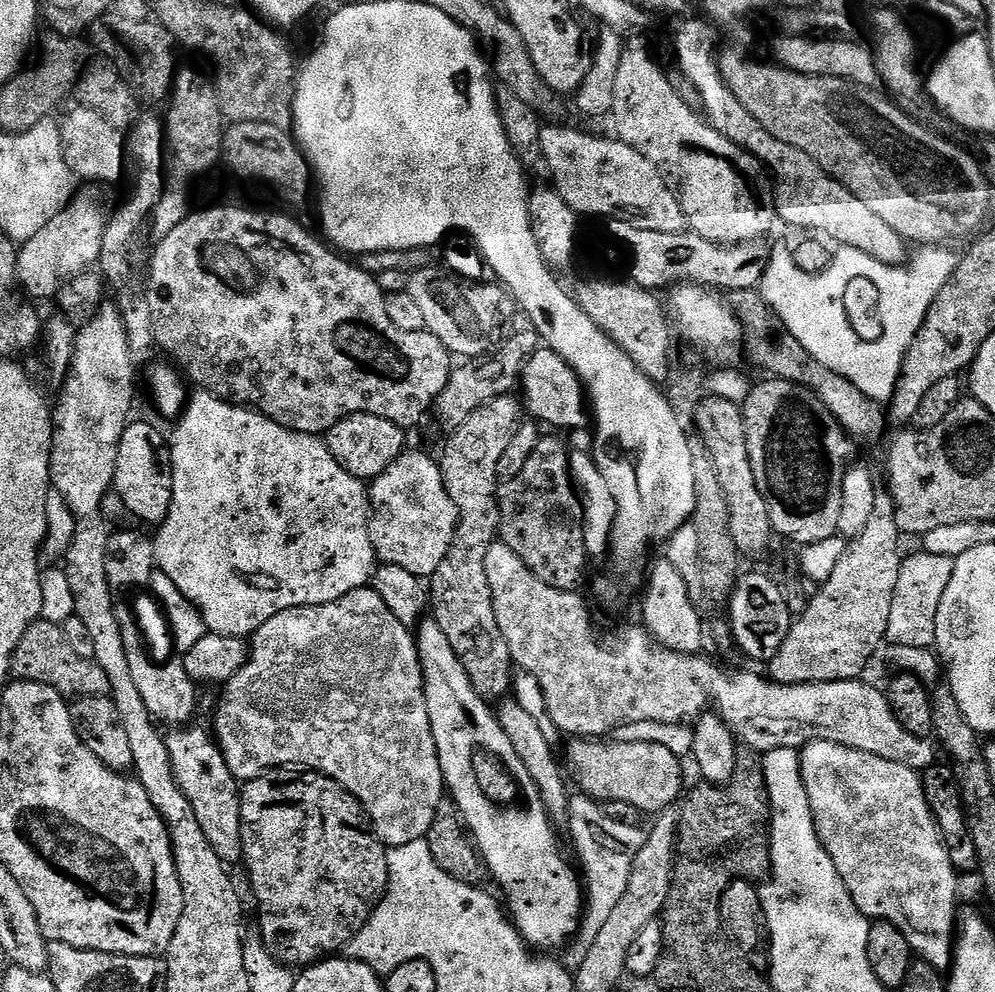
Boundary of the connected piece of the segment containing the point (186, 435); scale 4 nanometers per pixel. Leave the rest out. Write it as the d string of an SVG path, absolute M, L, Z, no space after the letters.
M196 390L182 413L175 421L176 429L170 432L170 451L172 454L172 501L163 524L159 525L157 536L154 536L156 546L156 563L159 571L165 572L182 590L182 594L200 611L205 629L217 632L223 636L251 637L274 614L282 614L282 610L305 608L306 606L322 606L350 594L354 590L365 587L371 581L372 573L378 567L374 535L368 529L370 519L370 501L365 481L354 478L330 454L327 443L320 436L307 436L301 432L291 432L268 416L247 406L232 403L231 400L221 400L211 392Z

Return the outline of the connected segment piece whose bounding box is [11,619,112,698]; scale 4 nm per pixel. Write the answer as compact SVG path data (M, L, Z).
M39 619L31 624L22 634L22 642L18 642L16 653L12 656L11 675L17 680L33 680L46 686L54 686L54 690L64 693L65 697L78 696L111 696L110 678L106 678L106 670L98 666L95 660L87 660L78 654L66 642L66 634L59 624Z

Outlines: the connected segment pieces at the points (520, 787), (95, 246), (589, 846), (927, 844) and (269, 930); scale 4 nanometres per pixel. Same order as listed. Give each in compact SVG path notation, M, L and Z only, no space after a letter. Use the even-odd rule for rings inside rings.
M425 618L420 621L418 631L415 633L416 649L418 650L418 658L422 666L422 674L424 675L424 693L426 694L426 714L430 714L430 730L434 734L434 742L438 750L438 762L442 766L442 774L447 791L450 798L456 803L456 807L463 817L465 825L471 834L473 841L477 846L477 851L481 855L481 859L485 863L485 867L489 875L496 880L500 886L504 896L504 902L517 932L523 937L526 944L536 950L552 950L548 948L558 948L566 943L576 932L579 933L580 923L584 914L584 886L579 873L574 872L569 862L564 856L560 840L556 834L557 829L551 820L551 816L542 802L541 792L538 786L535 786L530 772L522 763L522 758L518 758L518 752L510 742L510 738L502 730L497 713L490 709L489 701L480 696L474 690L474 686L470 682L470 674L466 674L466 670L462 666L462 662L458 658L458 654L454 654L454 646L450 646L450 638L446 638L446 633L442 630L442 626L438 626L435 618Z
M84 187L73 195L62 211L46 222L46 226L42 226L42 230L38 230L38 234L34 234L34 238L19 245L16 254L16 283L23 295L33 301L51 301L62 285L99 265L102 238L106 234L110 212L104 209L104 196L99 192L99 187Z
M583 794L569 799L566 831L572 835L572 844L584 866L582 880L586 885L586 915L582 928L584 932L588 931L589 937L594 937L598 930L602 930L602 922L610 918L614 906L618 906L622 894L626 894L630 870L638 850L642 850L646 832L640 826L622 826L622 822L614 822L614 818L610 818L597 801Z
M825 740L810 742L799 749L799 753L800 765L802 766L800 777L806 786L806 794L810 798L810 810L814 818L816 833L826 850L826 854L830 854L830 858L834 862L834 870L838 870L854 906L858 906L861 914L873 921L885 920L894 926L898 926L898 930L902 930L902 934L906 934L906 942L910 942L913 953L919 959L925 960L926 963L934 966L942 974L947 973L952 967L952 949L956 934L956 918L958 915L956 879L958 879L958 873L955 866L950 862L950 854L946 850L944 839L936 825L936 819L932 817L932 811L926 802L926 794L922 790L922 782L920 781L921 773L917 769L907 768L898 762L890 762L886 758L878 758L869 752L854 750L850 746L842 746Z
M273 770L258 778L249 780L240 788L240 800L240 825L242 826L242 846L244 847L242 864L243 867L248 867L248 880L252 883L252 892L256 895L257 906L260 907L260 929L258 929L258 935L268 947L268 953L270 953L279 964L285 966L297 966L296 964L300 964L299 966L311 966L325 958L335 957L337 955L336 948L340 948L340 950L347 949L348 943L360 933L364 923L372 916L372 909L375 908L378 903L377 898L383 896L384 890L388 886L388 853L380 837L372 831L370 821L366 813L364 813L363 806L360 805L360 803L357 802L357 800L353 798L352 795L349 794L338 782L334 782L329 776L323 776L321 772L313 772L311 770Z

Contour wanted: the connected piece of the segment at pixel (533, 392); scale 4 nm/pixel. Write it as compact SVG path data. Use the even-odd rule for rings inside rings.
M547 346L536 349L536 353L524 363L522 388L523 384L526 412L533 421L539 422L541 425L549 424L552 427L549 429L552 430L589 427L590 404L586 399L584 383L578 378L576 371L554 349Z

